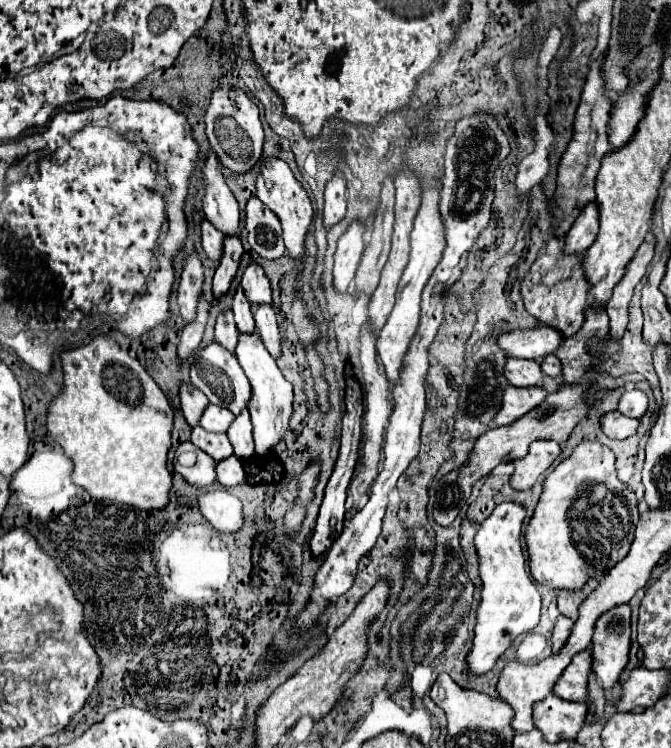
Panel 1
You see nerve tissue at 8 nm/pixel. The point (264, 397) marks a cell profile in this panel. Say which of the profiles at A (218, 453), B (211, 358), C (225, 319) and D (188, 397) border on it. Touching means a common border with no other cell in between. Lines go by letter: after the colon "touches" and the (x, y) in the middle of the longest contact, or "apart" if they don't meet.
A: apart
B: touches (246, 377)
C: touches (236, 344)
D: apart

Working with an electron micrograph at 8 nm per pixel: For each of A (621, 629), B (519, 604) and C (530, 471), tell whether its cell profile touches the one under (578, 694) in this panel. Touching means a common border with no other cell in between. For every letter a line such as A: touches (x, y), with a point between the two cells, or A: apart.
A: touches (592, 660)
B: apart
C: apart

